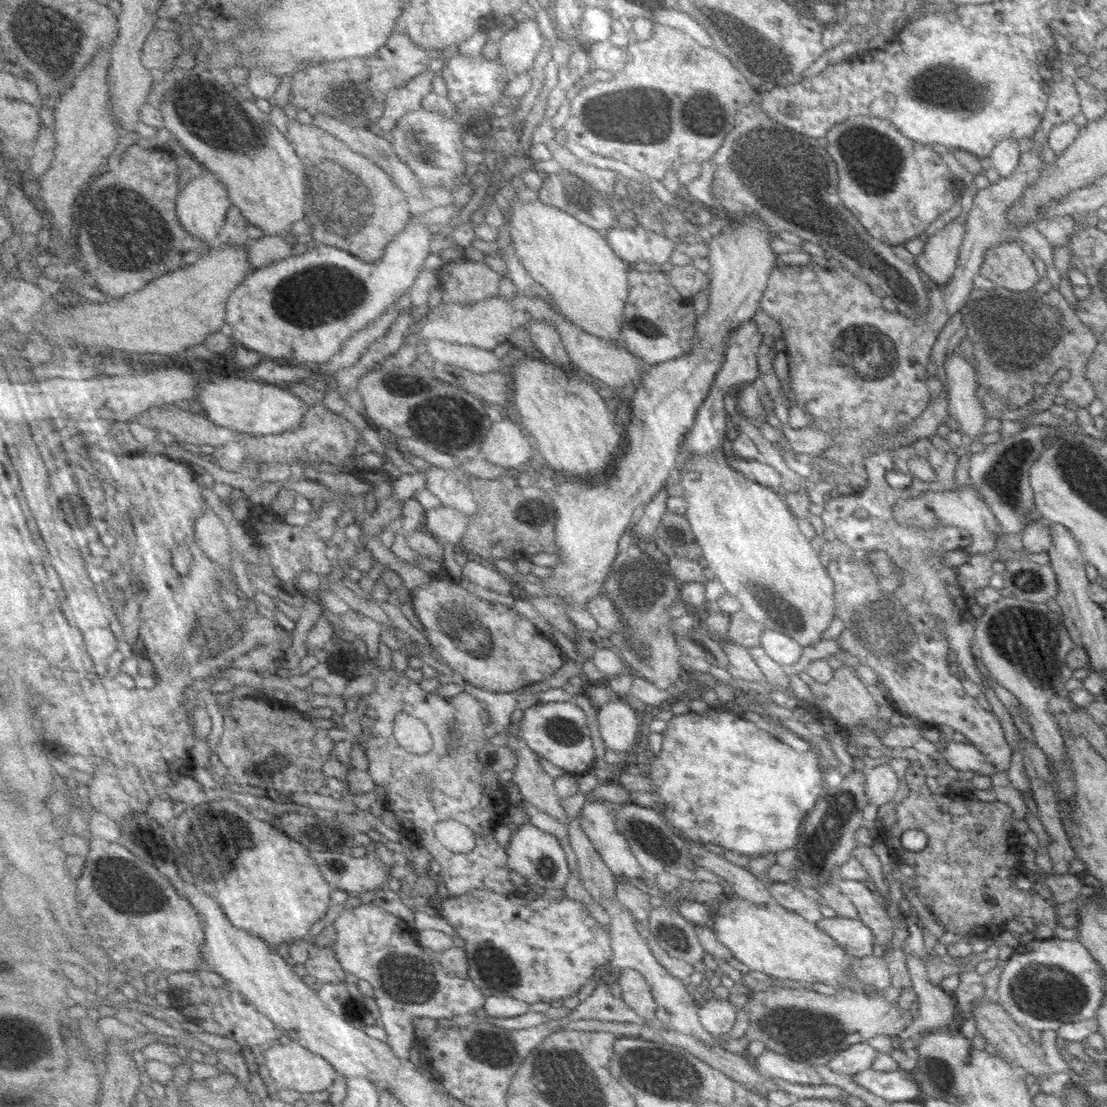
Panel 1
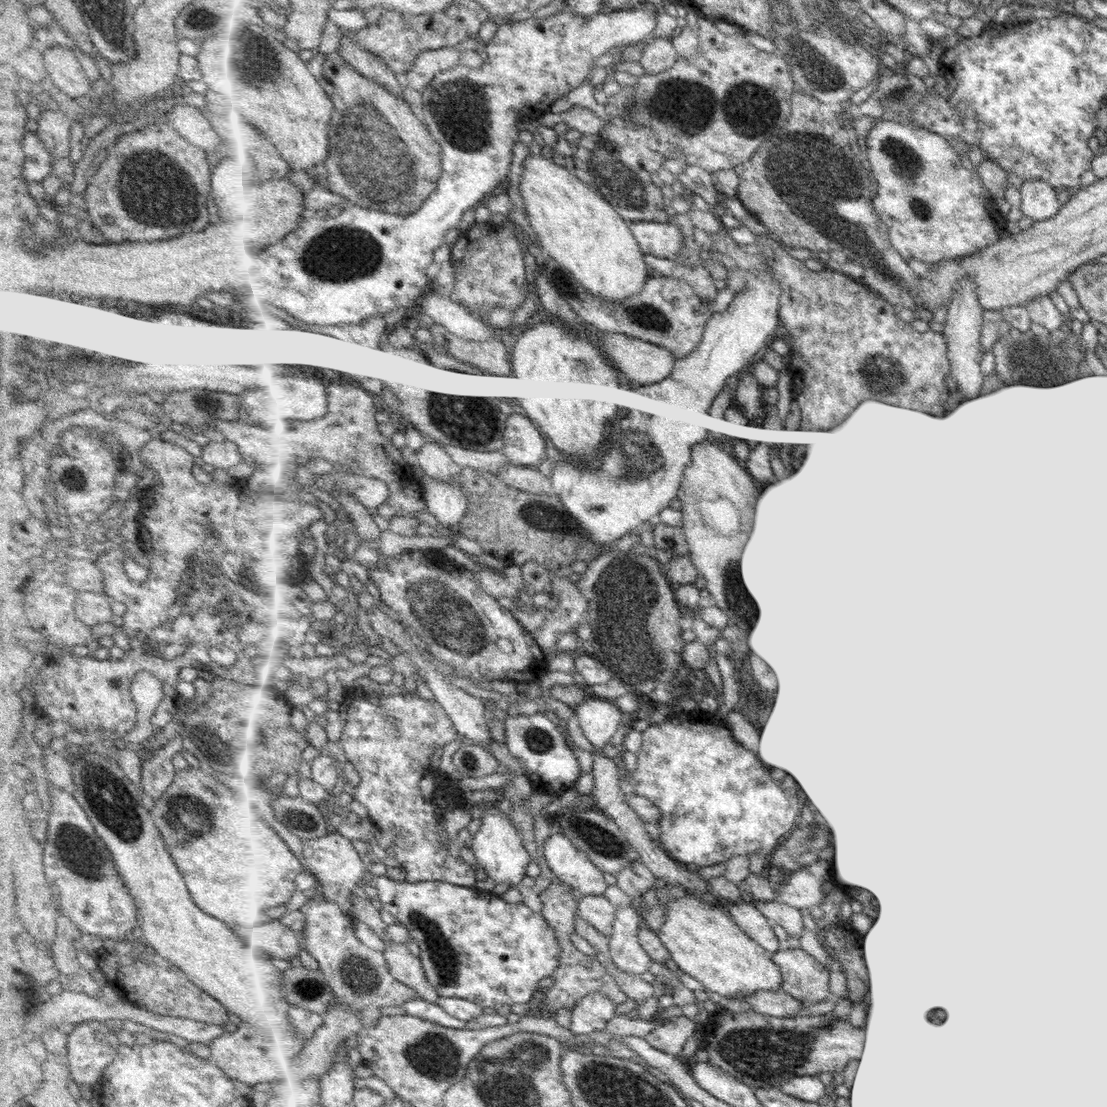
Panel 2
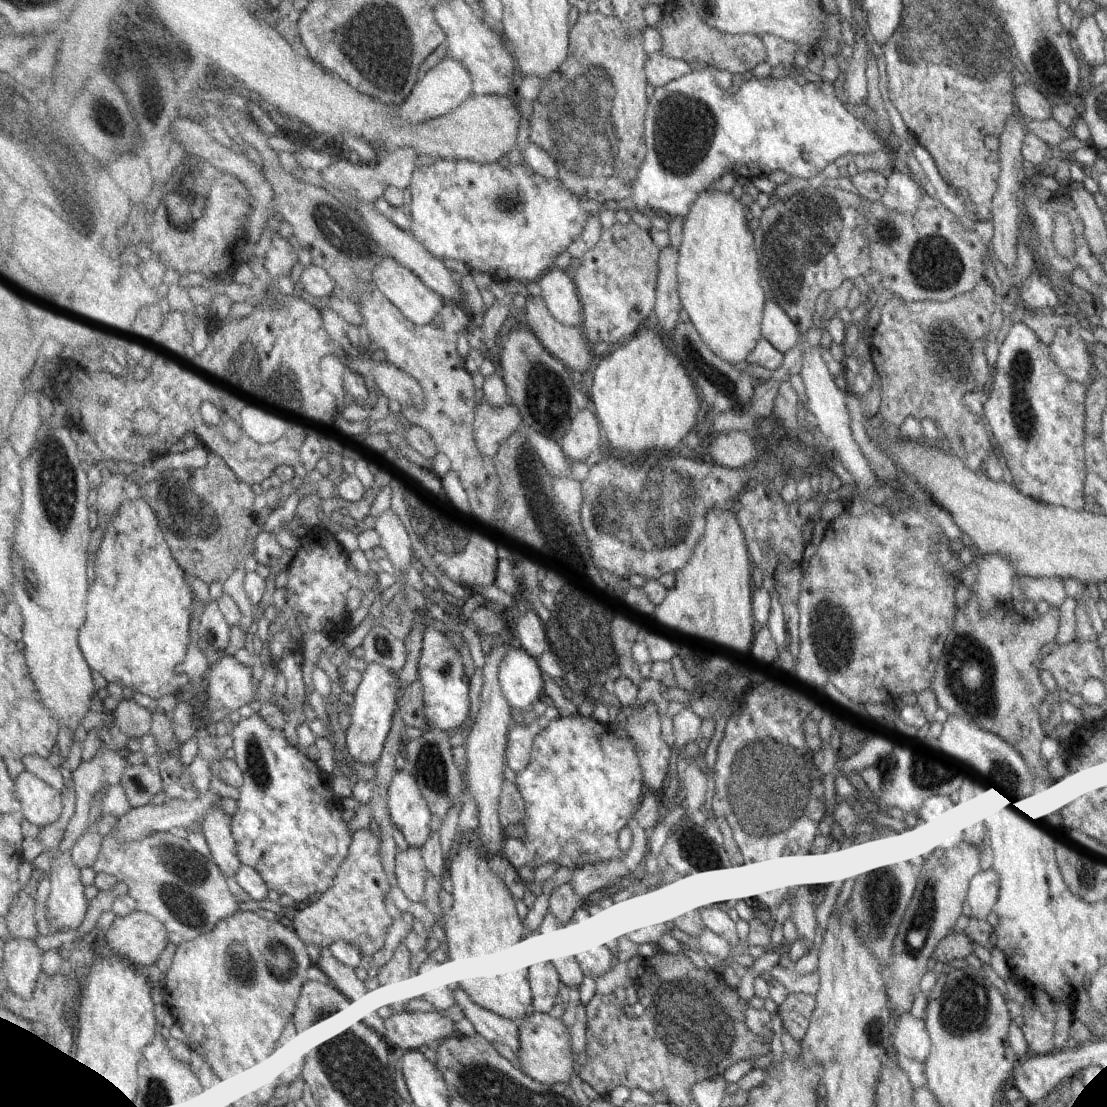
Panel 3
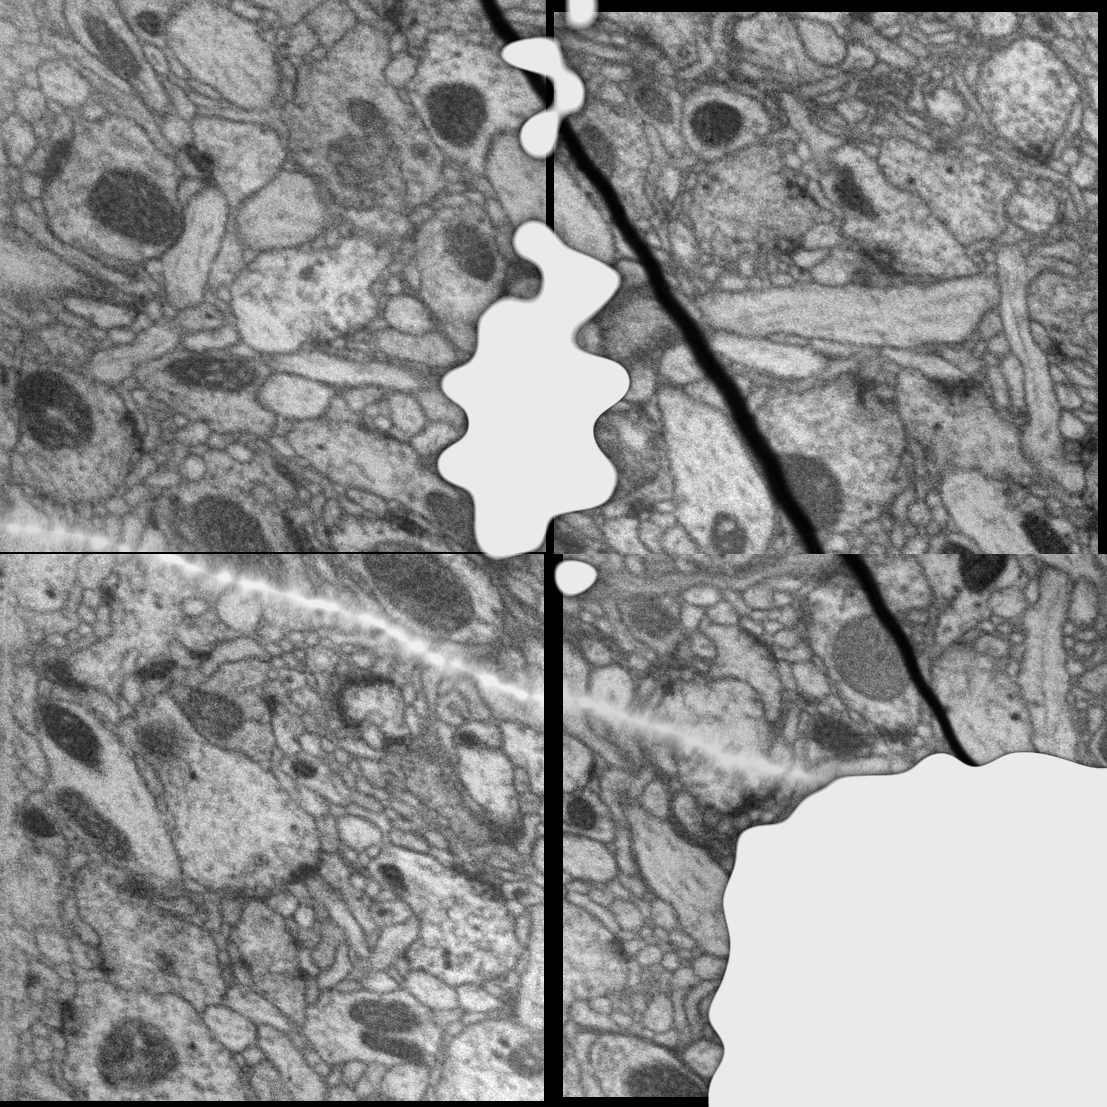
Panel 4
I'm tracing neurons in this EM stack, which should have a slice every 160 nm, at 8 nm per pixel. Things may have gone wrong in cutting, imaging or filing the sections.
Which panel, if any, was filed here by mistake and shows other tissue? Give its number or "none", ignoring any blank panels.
none

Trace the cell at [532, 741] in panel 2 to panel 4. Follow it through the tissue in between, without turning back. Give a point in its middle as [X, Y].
[570, 765]

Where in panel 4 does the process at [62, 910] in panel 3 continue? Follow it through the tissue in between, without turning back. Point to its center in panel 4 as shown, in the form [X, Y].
[306, 1089]

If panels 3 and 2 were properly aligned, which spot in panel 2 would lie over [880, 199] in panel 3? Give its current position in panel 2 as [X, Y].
[666, 72]

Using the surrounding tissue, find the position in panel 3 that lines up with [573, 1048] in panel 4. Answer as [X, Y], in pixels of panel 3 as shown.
[294, 976]

